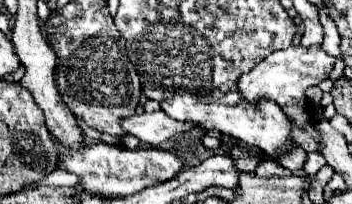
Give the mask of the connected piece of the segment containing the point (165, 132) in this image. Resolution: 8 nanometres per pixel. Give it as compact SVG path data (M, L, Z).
M164 111L132 115L122 121L122 127L126 133L136 135L142 143L148 143L148 145L160 145L162 141L170 139L172 135L198 129L196 123L176 121L170 115L166 115Z

